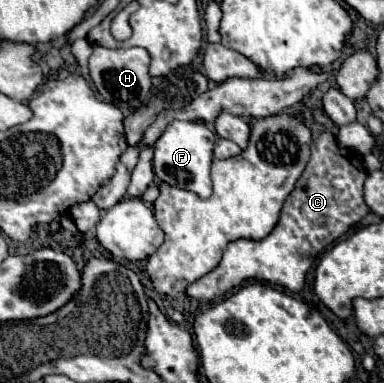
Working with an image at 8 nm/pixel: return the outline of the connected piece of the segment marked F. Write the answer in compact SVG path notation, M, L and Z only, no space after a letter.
M174 119L172 123L168 123L168 127L154 143L154 159L152 159L154 175L162 183L192 191L202 199L210 197L212 195L210 163L212 163L214 143L216 143L216 135L204 123Z

